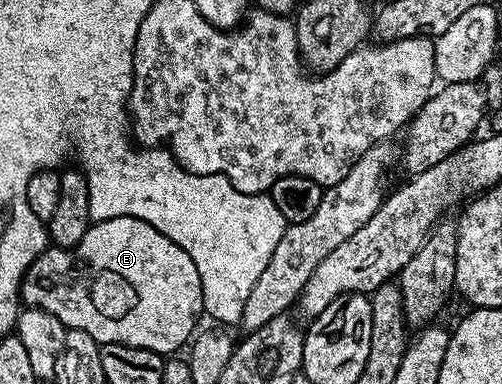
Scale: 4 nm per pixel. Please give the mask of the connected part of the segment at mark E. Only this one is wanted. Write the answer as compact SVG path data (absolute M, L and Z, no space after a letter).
M117 216L94 223L75 246L50 249L44 254L36 253L31 267L23 274L24 307L49 312L68 330L84 330L100 344L116 342L171 356L174 350L183 350L192 341L195 325L205 314L201 276L197 276L197 264L193 264L189 252L153 228L153 224L133 216Z

